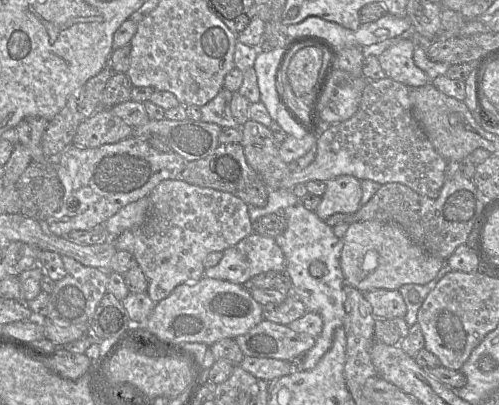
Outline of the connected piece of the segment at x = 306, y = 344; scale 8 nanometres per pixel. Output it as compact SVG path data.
M263 319L248 332L236 337L235 341L244 356L290 361L312 348L316 338Z

